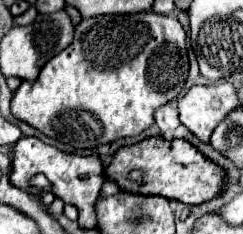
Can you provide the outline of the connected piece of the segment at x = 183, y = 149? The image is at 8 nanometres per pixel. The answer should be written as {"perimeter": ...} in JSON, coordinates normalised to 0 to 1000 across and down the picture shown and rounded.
{"perimeter":[[[671,581],[597,590],[547,624],[514,624],[473,650],[465,692],[432,718],[449,769],[473,769],[498,812],[547,829],[630,829],[753,872],[835,872],[877,855],[926,812],[926,726],[877,684],[844,675],[770,598],[679,598]]]}

